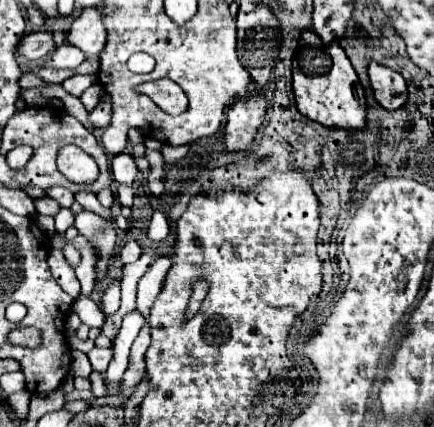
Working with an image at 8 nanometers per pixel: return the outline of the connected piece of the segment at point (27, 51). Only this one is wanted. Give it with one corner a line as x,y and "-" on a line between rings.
32,32
32,34
26,34
22,44
18,44
18,54
28,58
30,62
46,56
52,50
54,50
52,32

